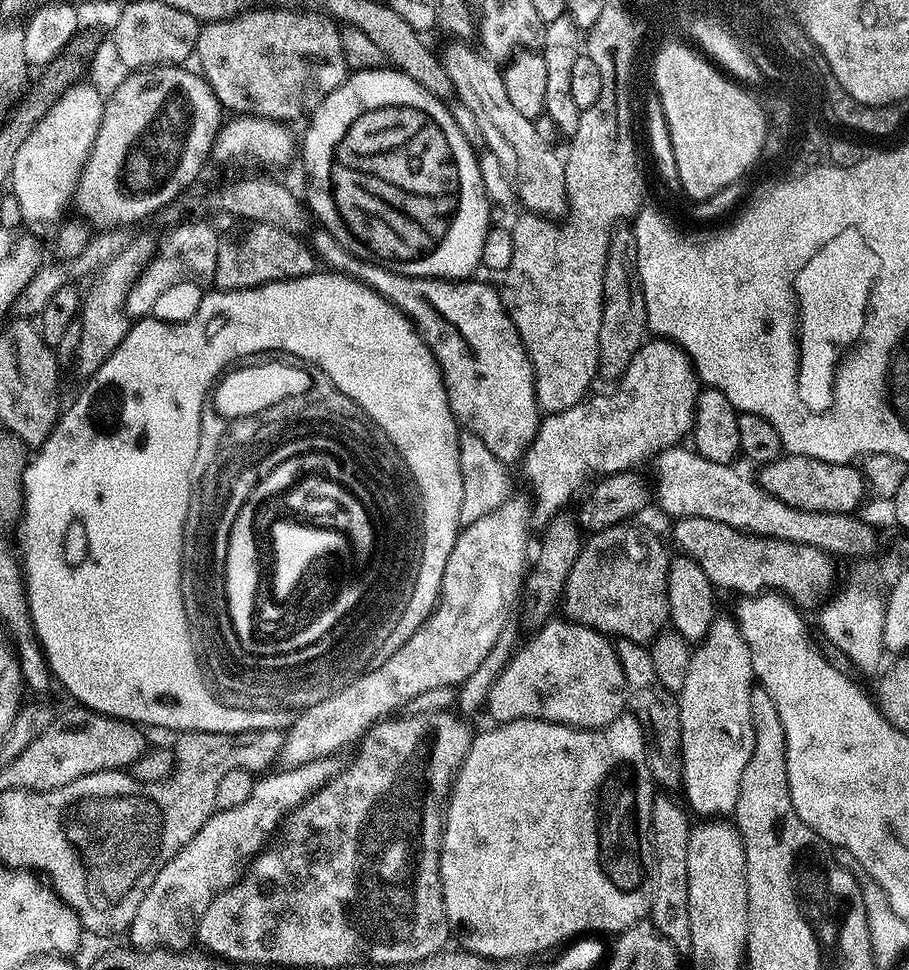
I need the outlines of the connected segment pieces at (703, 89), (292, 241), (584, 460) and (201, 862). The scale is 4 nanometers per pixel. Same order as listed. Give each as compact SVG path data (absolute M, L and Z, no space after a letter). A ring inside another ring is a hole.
M667 48L657 63L658 92L664 95L662 110L674 146L674 162L678 166L679 187L693 202L708 200L720 188L741 179L744 171L765 151L760 135L766 134L762 104L755 100L735 79L725 73L714 74L706 70L706 59L699 51L689 54L684 48Z
M240 222L235 225L233 232L223 233L218 246L218 262L214 270L214 284L219 291L233 292L234 290L250 290L270 282L293 280L308 276L317 271L318 257L307 243L299 240L295 231L279 228L266 222Z
M648 338L645 339L642 347L634 354L634 358L630 362L630 366L626 366L624 375L615 381L616 389L613 392L608 392L605 396L589 395L587 398L580 401L579 404L570 406L564 412L553 412L545 415L540 422L540 429L536 431L536 437L532 440L532 444L524 451L522 467L524 467L524 476L528 479L528 484L532 487L532 498L530 497L530 520L533 525L538 526L537 529L543 530L547 528L551 520L556 519L561 515L564 503L587 482L591 476L593 478L601 478L614 475L616 472L626 472L635 469L635 464L640 464L644 459L655 457L657 454L664 451L666 448L677 447L681 443L680 440L689 435L692 431L692 419L696 413L696 395L700 392L702 384L696 374L696 369L692 366L692 360L684 353L684 349L679 345L672 343L671 340L663 338Z
M325 758L306 762L297 768L285 767L284 772L261 775L254 790L250 790L250 798L246 798L242 806L226 812L213 812L202 830L190 838L188 845L178 850L178 854L158 870L154 886L146 890L146 898L142 898L134 914L131 943L140 950L187 949L184 947L194 940L194 929L213 897L241 883L246 872L244 860L251 861L269 843L267 840L271 838L272 831L276 827L279 829L289 814L324 785L332 783L342 768L336 760L339 759Z

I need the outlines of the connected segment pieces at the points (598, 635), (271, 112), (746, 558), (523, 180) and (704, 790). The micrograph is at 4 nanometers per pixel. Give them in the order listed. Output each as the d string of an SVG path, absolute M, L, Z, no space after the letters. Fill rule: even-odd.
M561 618L561 620L548 620L528 641L521 643L515 649L512 656L508 660L508 665L498 674L497 680L493 684L493 688L489 692L486 712L493 716L496 724L509 724L515 720L545 720L551 724L565 724L571 728L605 728L610 722L614 722L614 718L625 715L626 712L626 674L622 674L622 666L618 662L618 654L616 653L613 641L609 639L603 632L595 632L592 628L587 628L584 624L577 624L575 620Z
M253 10L235 16L233 20L217 20L203 25L194 53L200 59L199 71L212 87L221 109L241 116L261 116L267 120L293 122L299 116L315 112L350 75L346 54L342 54L342 38L337 21L320 10L308 12L268 12Z
M682 516L673 524L676 525L672 528L672 540L680 547L679 551L696 562L702 570L706 570L706 578L710 578L710 582L717 589L729 588L730 591L740 592L736 594L744 596L755 596L763 593L765 589L775 590L804 610L812 607L815 609L825 599L824 590L832 578L832 563L834 563L827 552L818 550L814 546L774 540L769 536L753 536L747 532L740 532L734 526L714 522L714 518Z
M456 48L450 54L443 55L442 63L452 83L455 99L460 99L465 110L472 115L472 120L484 139L483 147L495 154L498 162L502 162L504 173L516 189L517 201L521 205L524 203L528 207L525 209L537 216L563 217L568 210L568 195L561 153L556 153L552 144L538 138L534 121L524 117L510 103L503 71L487 55L477 52Z
M731 619L715 620L700 647L692 653L690 671L686 674L686 686L682 686L678 694L684 767L683 799L693 813L696 811L702 816L700 818L724 818L727 817L724 816L727 812L728 815L735 813L738 790L742 786L742 770L746 770L746 762L750 762L750 754L754 750L754 726L750 718L750 694L754 687L754 677L750 650Z

